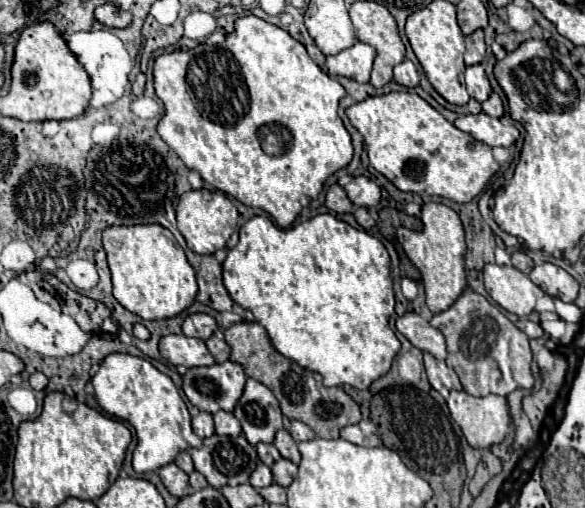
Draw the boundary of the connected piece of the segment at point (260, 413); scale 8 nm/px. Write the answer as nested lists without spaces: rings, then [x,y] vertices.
[[[247,378],[243,396],[239,398],[233,414],[243,428],[243,436],[253,446],[259,442],[271,444],[275,432],[283,428],[283,414],[275,394],[253,378]]]

